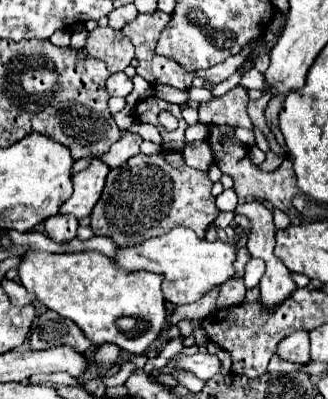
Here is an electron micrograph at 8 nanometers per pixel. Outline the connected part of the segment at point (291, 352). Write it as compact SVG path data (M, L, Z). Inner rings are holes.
M297 331L287 335L279 347L277 347L277 355L285 361L293 361L293 363L307 363L309 361L309 333L305 331Z

